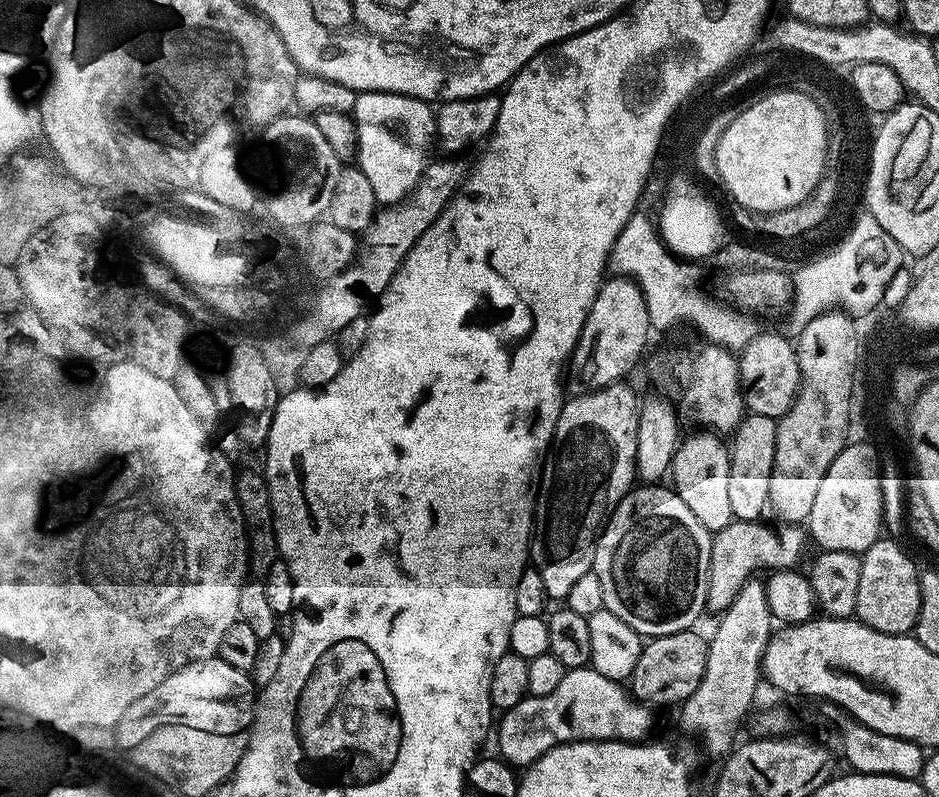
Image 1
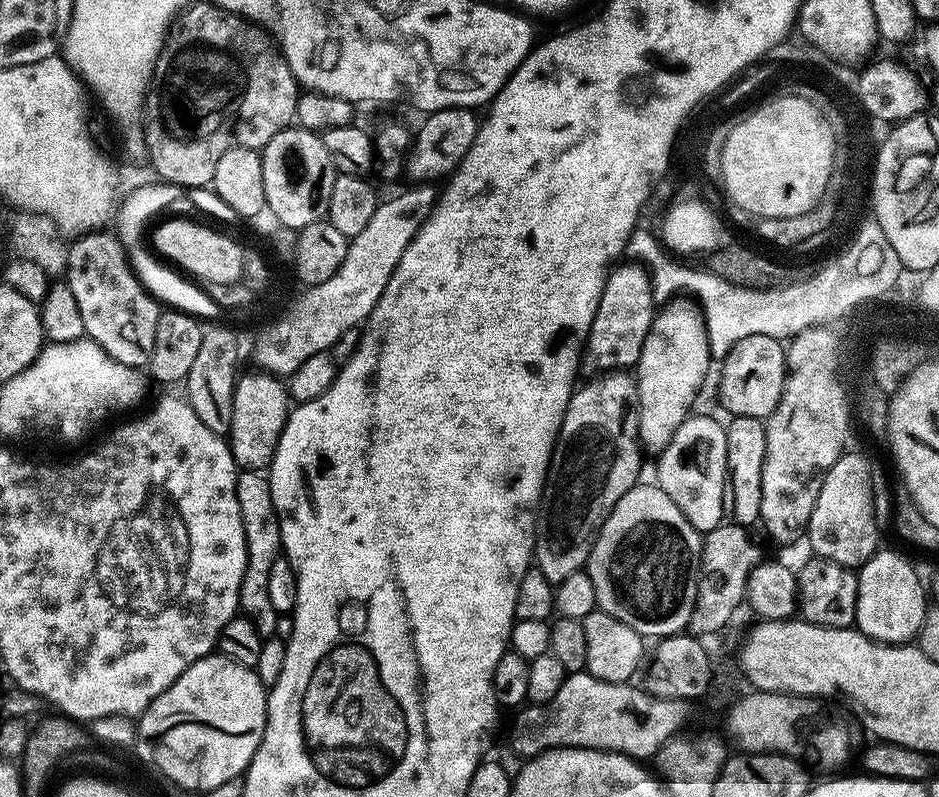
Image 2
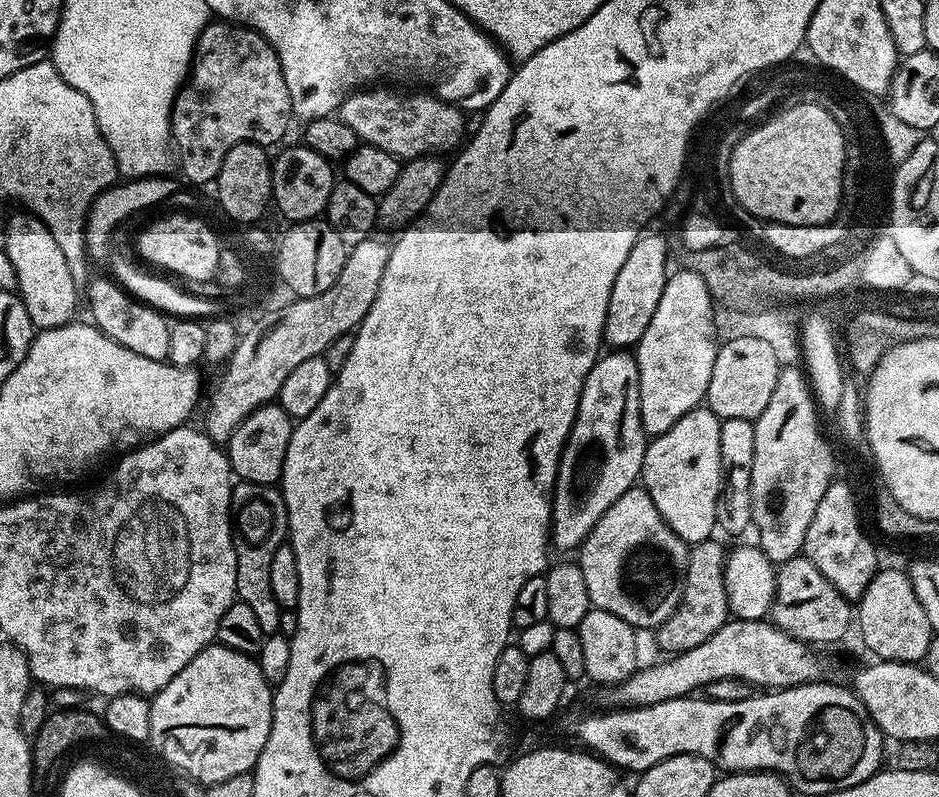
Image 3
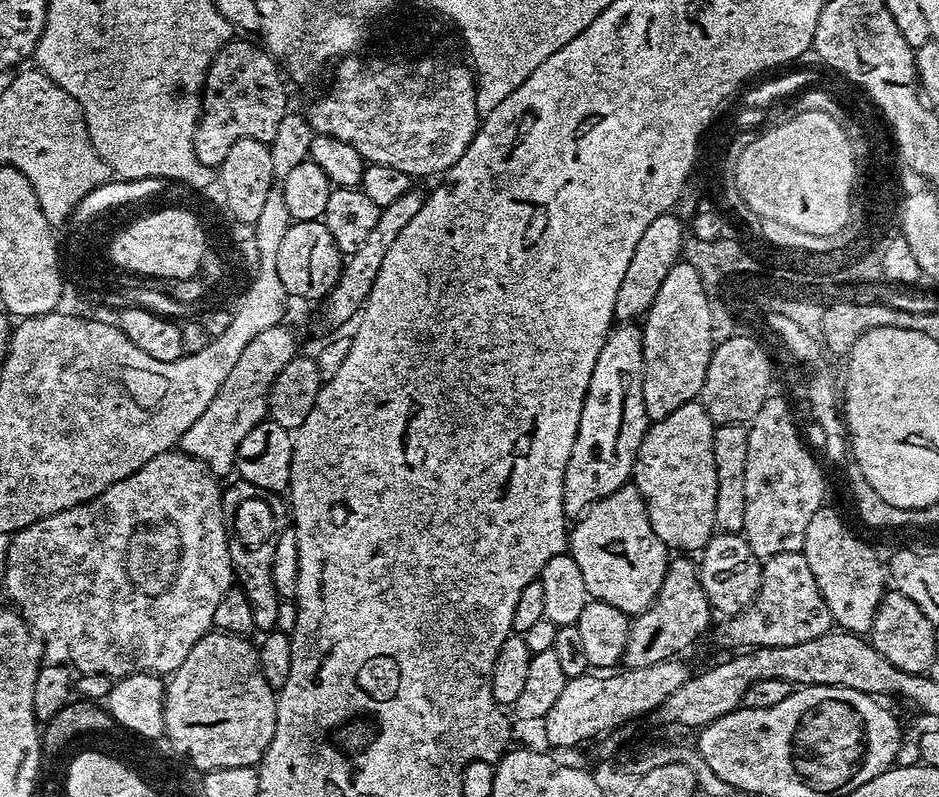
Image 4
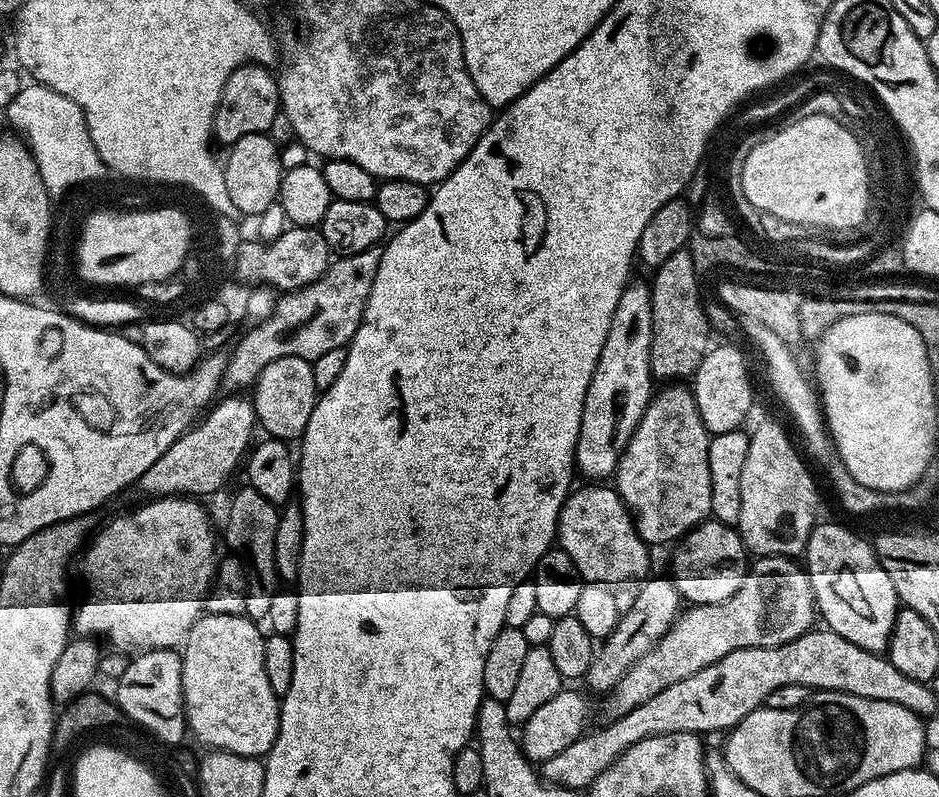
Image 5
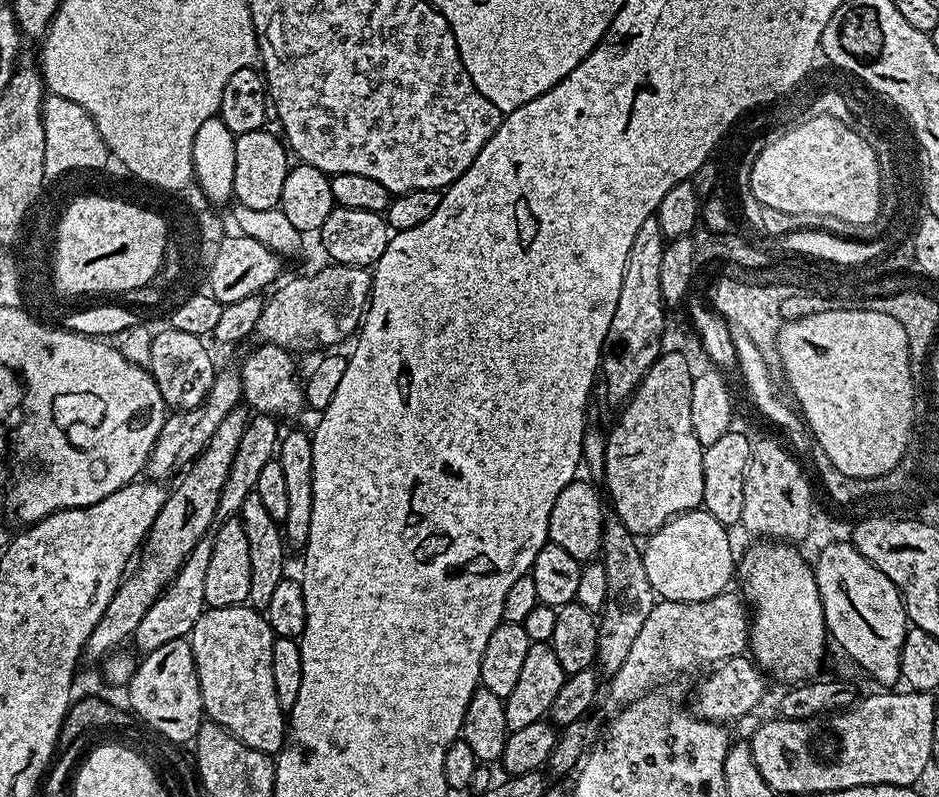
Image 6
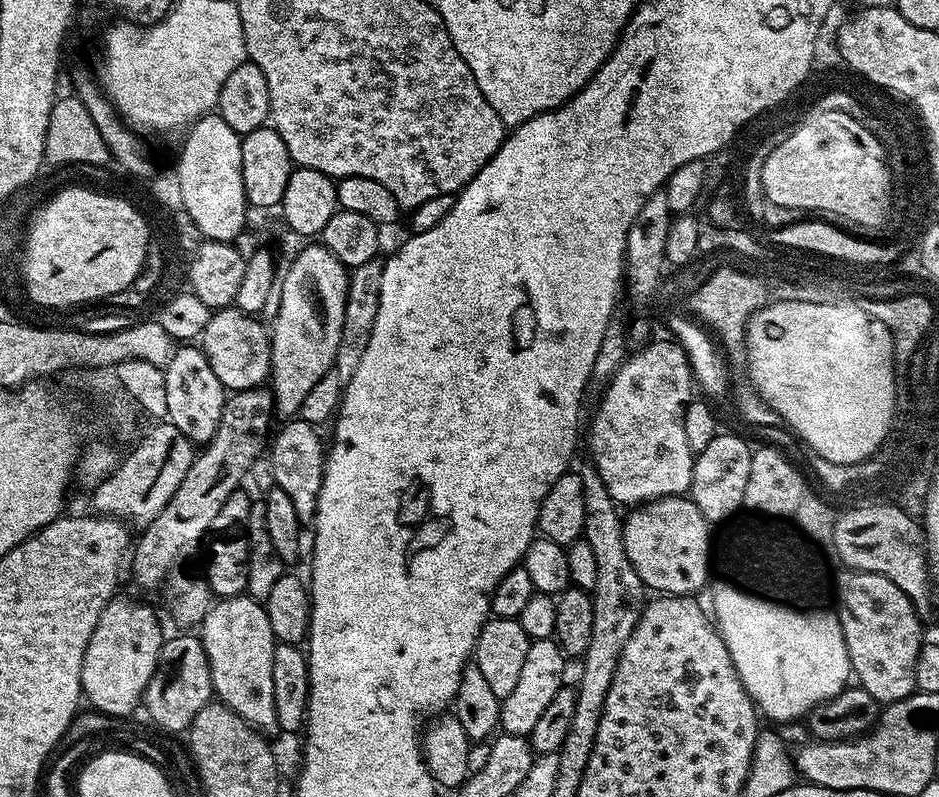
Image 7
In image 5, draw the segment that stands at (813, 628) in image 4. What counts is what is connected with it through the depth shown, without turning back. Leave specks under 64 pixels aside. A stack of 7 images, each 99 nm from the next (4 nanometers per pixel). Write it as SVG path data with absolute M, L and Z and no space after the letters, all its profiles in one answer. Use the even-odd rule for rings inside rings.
M762 556L755 561L754 574L745 579L744 585L726 602L717 604L694 604L685 607L676 617L675 622L662 635L661 640L648 654L634 662L621 681L614 686L604 701L604 712L607 719L617 720L622 714L630 714L634 706L642 706L649 698L654 698L666 686L674 686L674 682L682 682L682 678L690 678L690 674L698 674L698 670L706 670L706 666L718 662L718 658L726 658L726 654L734 654L734 650L746 650L754 646L782 646L786 642L794 642L802 634L813 631L817 623L816 599L810 586L807 571L790 556Z

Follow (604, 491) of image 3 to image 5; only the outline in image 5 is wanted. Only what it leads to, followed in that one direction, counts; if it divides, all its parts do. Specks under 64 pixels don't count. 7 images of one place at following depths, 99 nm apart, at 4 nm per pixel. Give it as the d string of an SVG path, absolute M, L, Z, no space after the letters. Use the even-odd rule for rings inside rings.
M633 279L622 290L618 306L614 306L614 318L610 318L610 330L606 334L606 342L602 342L602 354L598 354L598 366L582 406L574 468L579 475L581 472L585 476L585 481L604 482L615 473L638 422L642 422L642 414L654 395L650 366L653 338L652 289L645 281L643 284Z

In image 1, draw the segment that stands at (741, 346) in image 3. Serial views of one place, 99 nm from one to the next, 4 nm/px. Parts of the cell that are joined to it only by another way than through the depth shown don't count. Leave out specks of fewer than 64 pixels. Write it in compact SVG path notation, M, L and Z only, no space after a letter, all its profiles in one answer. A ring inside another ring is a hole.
M772 333L754 337L739 353L738 363L740 390L747 411L777 418L786 415L800 390L800 367L793 341Z

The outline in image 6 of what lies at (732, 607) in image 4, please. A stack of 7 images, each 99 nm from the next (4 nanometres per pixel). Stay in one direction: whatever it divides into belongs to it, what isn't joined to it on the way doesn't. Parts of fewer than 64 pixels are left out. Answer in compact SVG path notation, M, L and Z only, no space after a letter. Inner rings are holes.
M703 510L680 512L643 541L642 551L650 586L662 600L702 602L725 591L734 580L738 556L732 553L729 529Z

